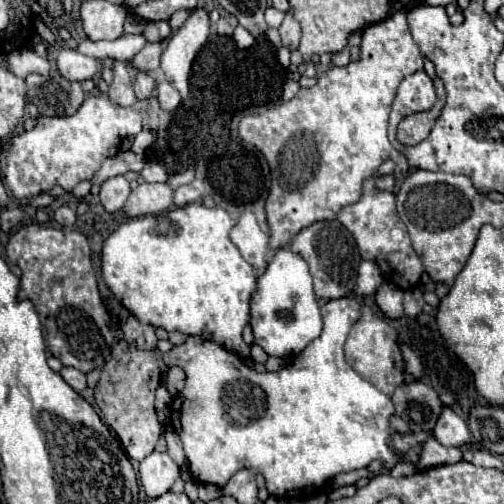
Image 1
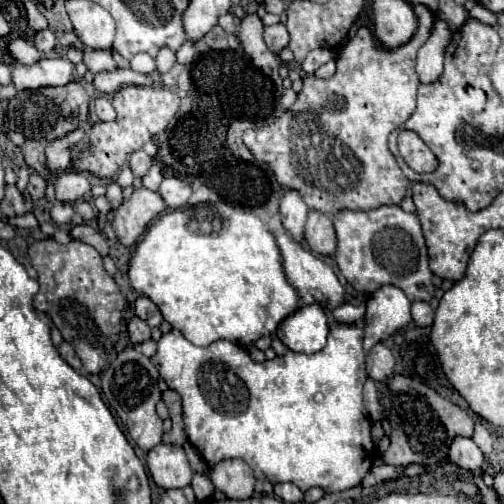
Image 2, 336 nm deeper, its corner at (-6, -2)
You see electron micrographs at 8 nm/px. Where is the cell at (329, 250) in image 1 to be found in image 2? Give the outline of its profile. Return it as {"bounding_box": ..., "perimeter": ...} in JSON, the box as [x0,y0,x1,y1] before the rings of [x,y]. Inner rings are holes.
{"bounding_box":[306,211,338,257],"perimeter":[[[308,211],[306,243],[314,253],[318,253],[322,257],[334,257],[338,239],[336,239],[334,223],[328,215],[318,213],[318,211]]]}

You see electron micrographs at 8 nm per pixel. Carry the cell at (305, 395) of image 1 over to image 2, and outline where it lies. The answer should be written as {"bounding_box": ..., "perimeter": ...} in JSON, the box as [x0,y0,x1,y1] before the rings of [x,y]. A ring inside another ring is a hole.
{"bounding_box":[154,323,376,493],"perimeter":[[[338,323],[338,325],[330,327],[328,343],[318,353],[304,355],[304,353],[288,351],[286,355],[276,357],[272,361],[254,363],[250,359],[248,351],[242,349],[240,345],[232,343],[232,341],[214,341],[208,347],[196,347],[188,339],[184,339],[184,335],[180,331],[172,329],[168,335],[162,335],[162,339],[158,341],[158,351],[154,355],[154,361],[156,361],[160,377],[166,381],[166,385],[170,389],[176,389],[180,393],[180,397],[182,397],[182,409],[184,409],[184,431],[186,431],[190,443],[198,449],[198,453],[202,455],[202,459],[206,461],[208,467],[214,467],[216,463],[220,463],[224,459],[242,459],[242,461],[246,461],[252,467],[256,479],[268,479],[270,483],[286,483],[288,481],[288,483],[294,483],[296,487],[300,487],[302,491],[308,491],[312,487],[324,487],[330,493],[338,493],[338,491],[346,491],[346,489],[356,487],[362,481],[362,477],[372,469],[374,459],[376,459],[376,447],[374,447],[374,441],[370,437],[372,423],[370,423],[368,411],[366,411],[364,401],[362,401],[362,389],[364,389],[366,379],[368,379],[366,369],[364,369],[362,339],[364,339],[364,331],[362,331],[360,325]]]}

